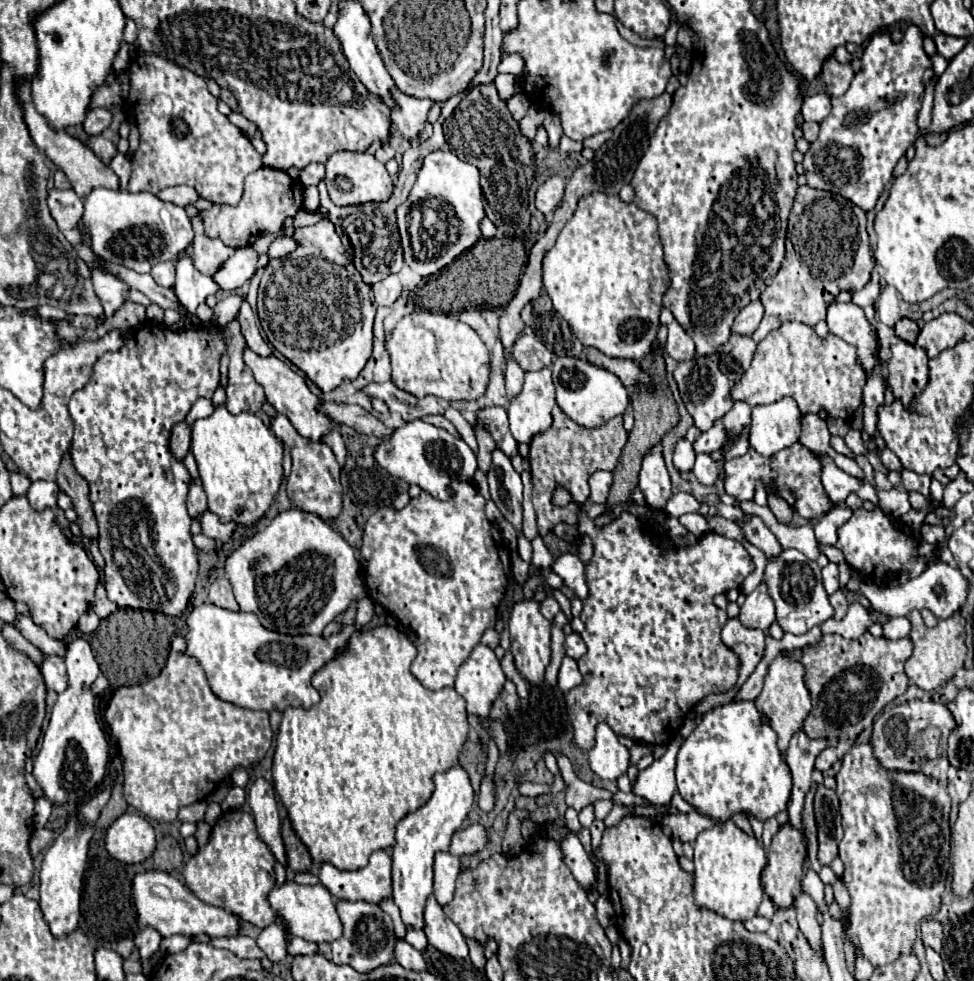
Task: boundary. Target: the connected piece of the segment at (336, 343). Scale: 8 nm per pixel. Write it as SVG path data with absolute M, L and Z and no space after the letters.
M330 220L300 228L294 236L298 242L296 252L274 258L264 268L258 290L258 316L270 344L298 366L322 392L332 392L344 380L356 380L372 354L372 324L376 316L376 308L370 300L372 290L354 268Z

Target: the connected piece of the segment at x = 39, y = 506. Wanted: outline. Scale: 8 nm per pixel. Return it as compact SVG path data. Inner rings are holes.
M32 482L26 498L32 504L32 508L36 510L44 510L44 508L54 508L56 500L58 500L58 484L56 482Z

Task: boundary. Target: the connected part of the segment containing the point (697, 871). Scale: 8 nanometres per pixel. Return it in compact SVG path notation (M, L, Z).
M732 820L712 826L700 832L694 842L694 866L694 898L700 908L740 922L756 914L764 896L762 870L766 868L766 854L754 836L746 836Z

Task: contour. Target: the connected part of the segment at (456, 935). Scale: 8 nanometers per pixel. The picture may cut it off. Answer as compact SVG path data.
M434 896L426 900L426 910L424 910L424 932L428 942L438 948L440 952L448 954L455 959L466 959L469 955L468 946L464 942L462 932L458 926L446 918L442 912L442 906L436 902Z

